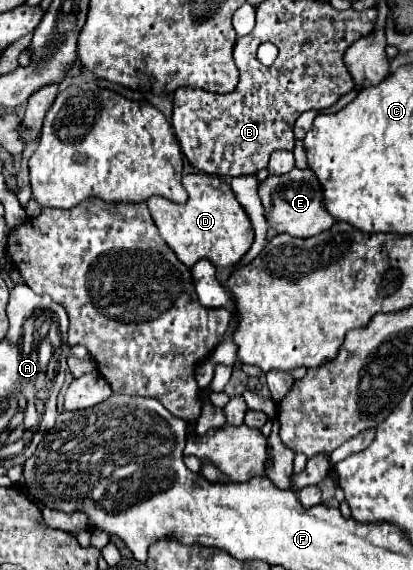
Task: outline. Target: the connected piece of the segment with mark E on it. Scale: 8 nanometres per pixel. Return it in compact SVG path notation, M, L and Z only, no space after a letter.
M293 168L283 176L269 176L259 184L259 196L265 208L265 216L271 228L277 232L291 234L295 238L311 238L325 230L329 230L337 220L327 212L323 204L323 188L313 174L313 170L297 170Z

